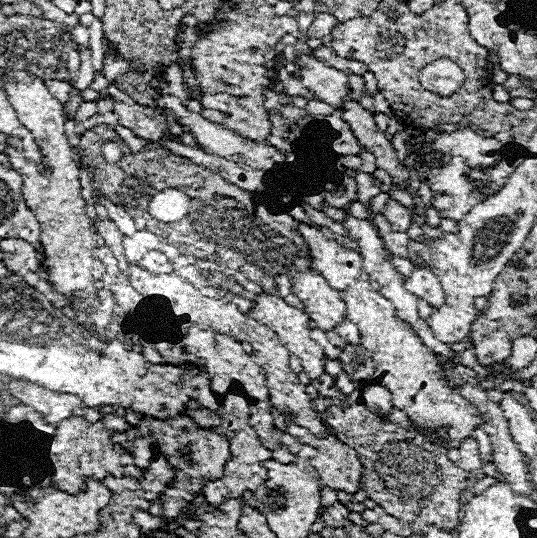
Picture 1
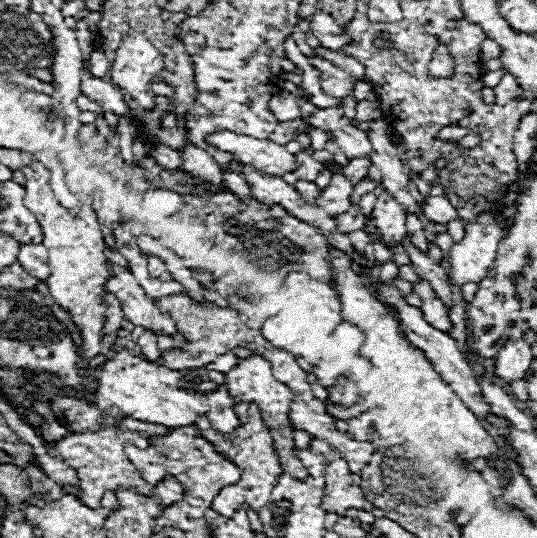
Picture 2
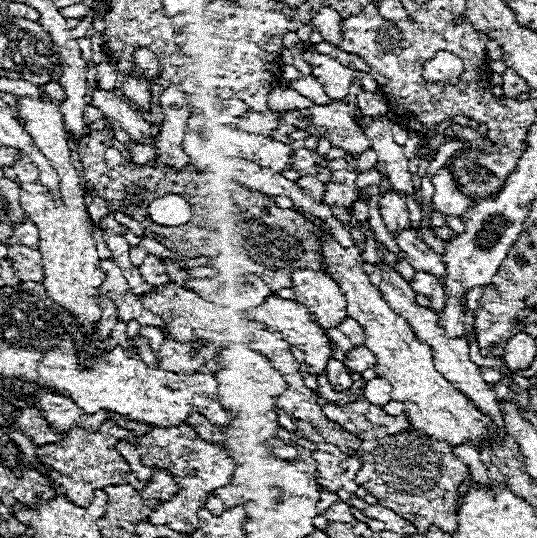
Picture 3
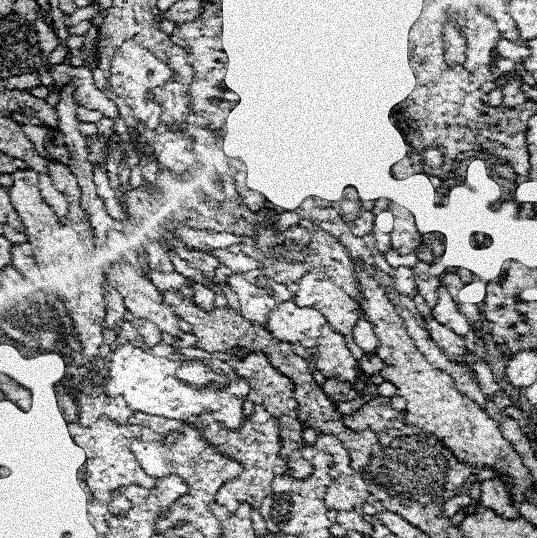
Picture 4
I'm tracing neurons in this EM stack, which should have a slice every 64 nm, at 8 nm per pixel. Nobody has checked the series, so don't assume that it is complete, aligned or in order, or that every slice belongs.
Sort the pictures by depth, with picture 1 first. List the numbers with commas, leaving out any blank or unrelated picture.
1, 3, 2, 4

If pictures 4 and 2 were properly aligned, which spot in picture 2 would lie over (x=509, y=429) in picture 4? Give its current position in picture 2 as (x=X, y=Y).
(x=496, y=428)

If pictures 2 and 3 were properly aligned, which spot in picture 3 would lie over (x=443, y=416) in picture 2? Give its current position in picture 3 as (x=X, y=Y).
(x=448, y=414)

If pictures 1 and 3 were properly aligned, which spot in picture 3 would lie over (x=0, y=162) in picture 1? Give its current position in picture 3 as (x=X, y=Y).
(x=1, y=169)

